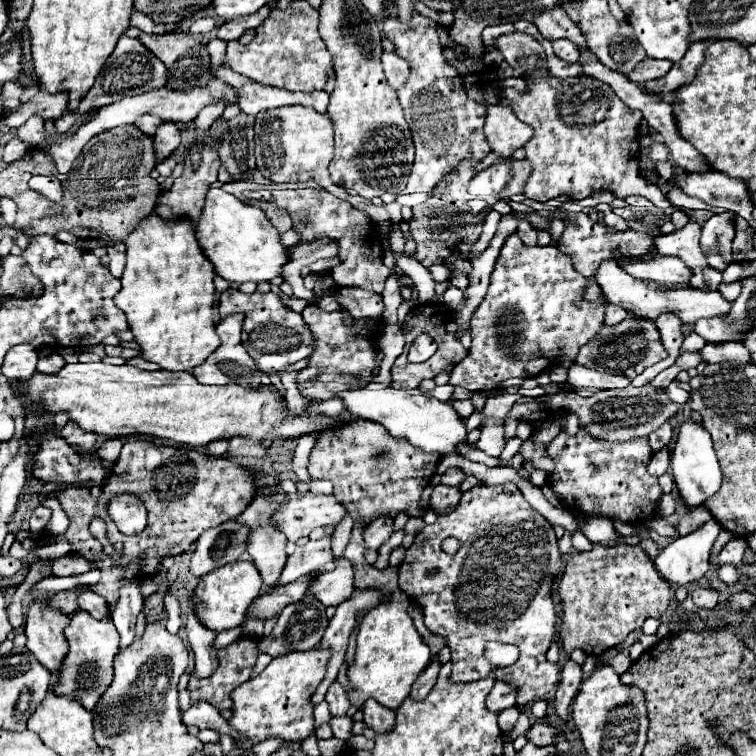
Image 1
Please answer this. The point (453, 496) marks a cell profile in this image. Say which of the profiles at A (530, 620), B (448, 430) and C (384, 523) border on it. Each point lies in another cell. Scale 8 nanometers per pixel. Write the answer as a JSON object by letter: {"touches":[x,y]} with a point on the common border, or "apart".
{"A":{"touches":[454,507]},"B":"apart","C":"apart"}

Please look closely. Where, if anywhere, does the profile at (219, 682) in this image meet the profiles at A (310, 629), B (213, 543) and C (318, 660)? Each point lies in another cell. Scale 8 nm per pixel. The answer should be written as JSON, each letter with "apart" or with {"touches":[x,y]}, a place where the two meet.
{"A":{"touches":[258,645]},"B":"apart","C":{"touches":[234,689]}}

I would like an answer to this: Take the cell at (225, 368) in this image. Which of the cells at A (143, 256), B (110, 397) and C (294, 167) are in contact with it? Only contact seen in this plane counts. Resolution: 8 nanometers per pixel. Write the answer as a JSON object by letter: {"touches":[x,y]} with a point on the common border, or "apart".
{"A":{"touches":[213,350]},"B":{"touches":[222,384]},"C":"apart"}

